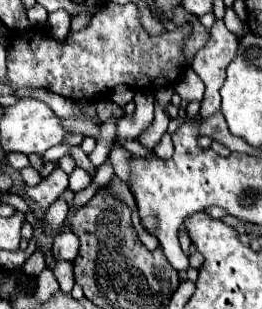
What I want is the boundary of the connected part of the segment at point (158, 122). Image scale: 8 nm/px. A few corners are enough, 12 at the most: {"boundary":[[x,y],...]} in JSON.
{"boundary":[[155,99],[155,119],[141,133],[145,147],[153,149],[167,131],[169,117]]}

